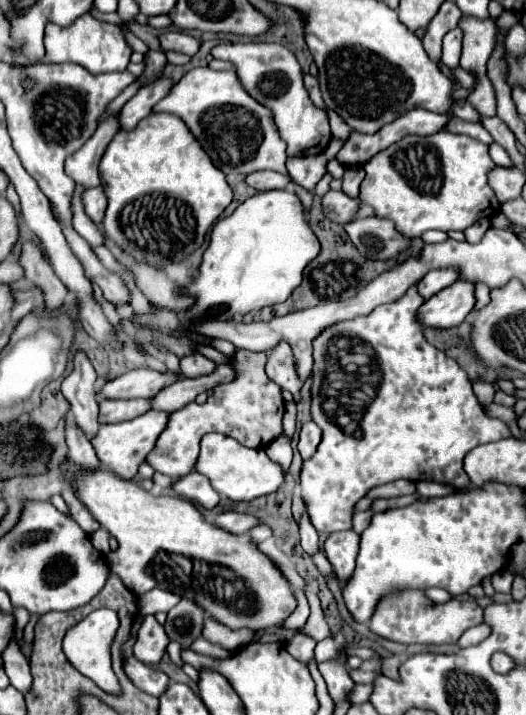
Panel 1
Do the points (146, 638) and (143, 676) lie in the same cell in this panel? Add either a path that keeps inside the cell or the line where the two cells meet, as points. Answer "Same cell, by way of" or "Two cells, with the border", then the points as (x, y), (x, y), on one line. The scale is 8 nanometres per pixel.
Two cells, with the border (139, 617), (140, 627), (137, 631), (137, 641), (133, 645), (134, 658), (142, 661), (145, 665), (156, 666)

